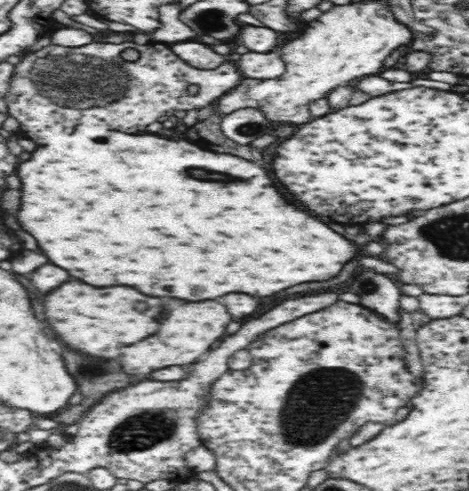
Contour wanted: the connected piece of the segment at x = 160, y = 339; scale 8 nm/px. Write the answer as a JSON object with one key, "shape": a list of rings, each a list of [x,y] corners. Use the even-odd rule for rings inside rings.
{"shape":[[[166,300],[168,304],[164,306],[164,318],[160,320],[160,328],[154,336],[148,336],[140,340],[138,344],[132,344],[124,348],[124,354],[118,358],[122,370],[130,376],[138,374],[150,374],[158,368],[166,366],[184,366],[184,364],[194,364],[200,354],[204,354],[220,336],[224,336],[226,326],[232,322],[230,316],[226,314],[228,310],[214,302],[184,302],[184,300]]]}

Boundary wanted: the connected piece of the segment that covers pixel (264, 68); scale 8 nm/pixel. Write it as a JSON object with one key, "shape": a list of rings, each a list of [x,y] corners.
{"shape":[[[272,50],[268,54],[258,54],[258,52],[248,52],[240,56],[238,70],[246,78],[258,78],[258,80],[268,80],[268,78],[278,78],[284,74],[284,62],[280,60],[280,50]]]}

